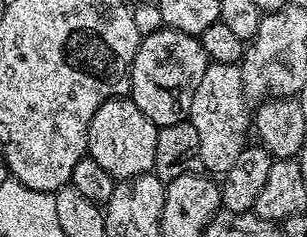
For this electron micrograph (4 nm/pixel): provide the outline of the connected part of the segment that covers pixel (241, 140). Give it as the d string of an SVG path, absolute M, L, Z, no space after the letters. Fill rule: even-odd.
M226 61L207 64L204 79L200 79L200 87L196 87L196 95L192 99L188 118L192 127L196 127L196 135L200 135L200 159L202 160L202 168L207 174L221 175L226 173L228 167L232 167L232 163L236 163L240 151L246 148L248 144L246 132L249 134L252 129L252 113L246 108L248 108L248 102L244 95L241 68L238 65L230 65Z

